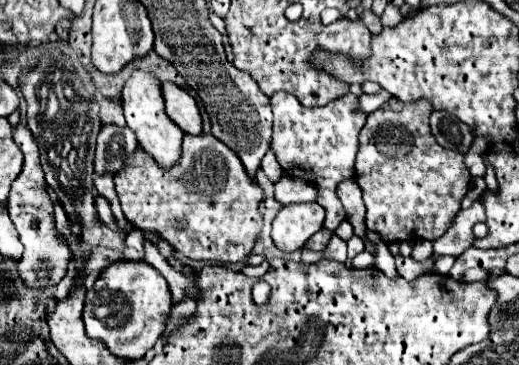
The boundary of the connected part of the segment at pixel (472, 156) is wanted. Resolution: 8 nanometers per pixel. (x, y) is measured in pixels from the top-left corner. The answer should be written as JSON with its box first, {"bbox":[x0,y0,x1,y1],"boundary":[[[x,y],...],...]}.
{"bbox":[465,137,487,177],"boundary":[[[479,137],[473,143],[473,149],[469,153],[465,153],[465,163],[473,177],[485,177],[485,163],[481,159],[481,151],[485,151],[485,149],[487,149],[487,143],[481,143],[481,137]]]}

